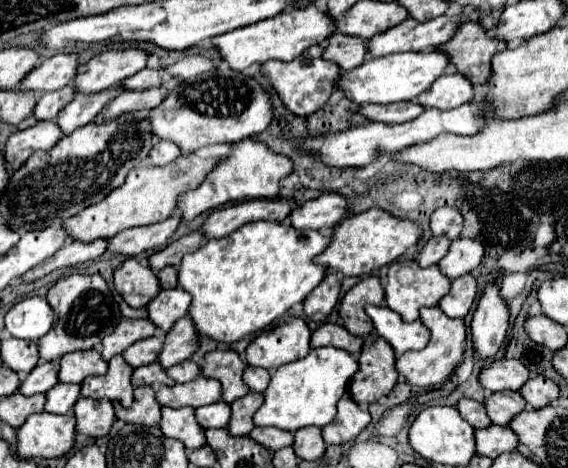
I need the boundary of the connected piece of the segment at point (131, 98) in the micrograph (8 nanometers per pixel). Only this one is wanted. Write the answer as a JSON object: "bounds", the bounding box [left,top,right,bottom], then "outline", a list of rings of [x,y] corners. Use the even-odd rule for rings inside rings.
{"bounds":[99,87,169,121],"outline":[[[151,87],[151,89],[143,89],[143,91],[125,91],[119,97],[115,97],[109,105],[105,105],[105,109],[99,113],[101,121],[109,121],[113,117],[119,117],[121,113],[129,113],[129,111],[151,111],[155,109],[155,105],[163,103],[163,97],[169,95],[167,87]]]}

